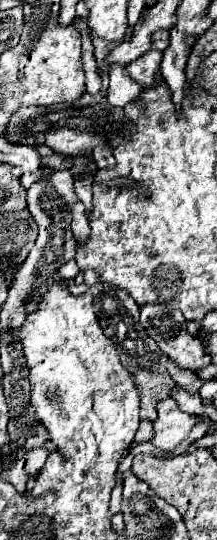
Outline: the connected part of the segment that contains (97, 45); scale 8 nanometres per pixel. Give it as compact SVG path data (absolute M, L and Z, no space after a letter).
M90 32L90 37L93 42L94 55L95 55L96 62L98 65L102 63L102 61L104 61L104 59L106 58L106 55L108 55L108 53L114 47L116 47L116 45L119 45L120 43L122 43L122 41L118 43L104 41L104 39L100 39L99 37L96 37L96 35L94 35L92 32Z

